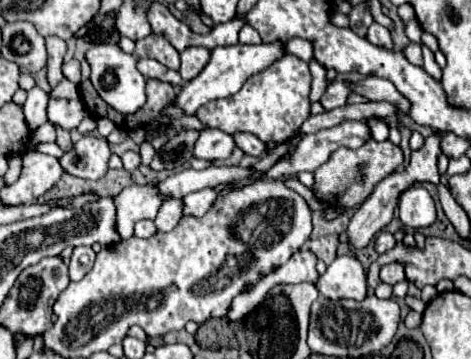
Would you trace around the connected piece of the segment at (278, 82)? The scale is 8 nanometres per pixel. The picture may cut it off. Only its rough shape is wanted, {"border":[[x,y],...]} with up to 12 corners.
{"border":[[290,54],[196,114],[282,142],[308,118],[308,64]]}

